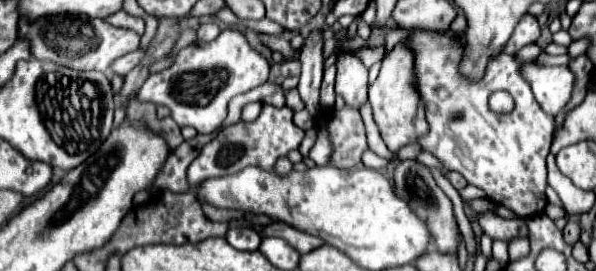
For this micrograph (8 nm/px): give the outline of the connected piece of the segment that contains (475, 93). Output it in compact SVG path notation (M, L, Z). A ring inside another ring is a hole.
M401 26L395 28L381 28L385 36L385 52L393 50L393 46L405 42L409 50L413 52L413 78L417 92L425 104L425 118L429 124L427 134L419 136L419 144L423 150L431 152L445 170L455 170L465 176L465 180L481 190L485 190L487 198L495 204L501 204L509 210L513 210L519 218L529 218L533 214L539 214L547 206L545 198L545 186L547 186L547 168L545 168L545 158L551 148L553 132L555 132L555 118L545 114L537 100L533 98L529 82L523 78L523 66L517 56L513 54L497 54L489 60L483 78L481 80L469 80L459 72L459 66L463 62L465 54L465 38L447 30L447 32L437 32L437 30L405 30ZM495 90L507 90L513 100L515 100L515 110L509 114L495 114L487 108L487 98Z

